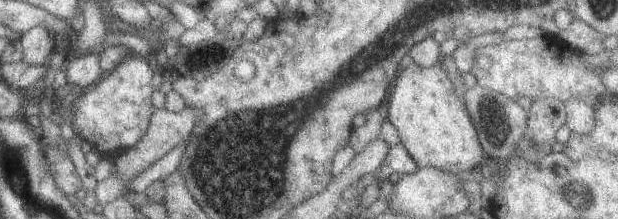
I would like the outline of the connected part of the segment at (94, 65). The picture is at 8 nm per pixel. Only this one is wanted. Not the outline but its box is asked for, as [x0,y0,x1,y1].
[66,54,102,87]

